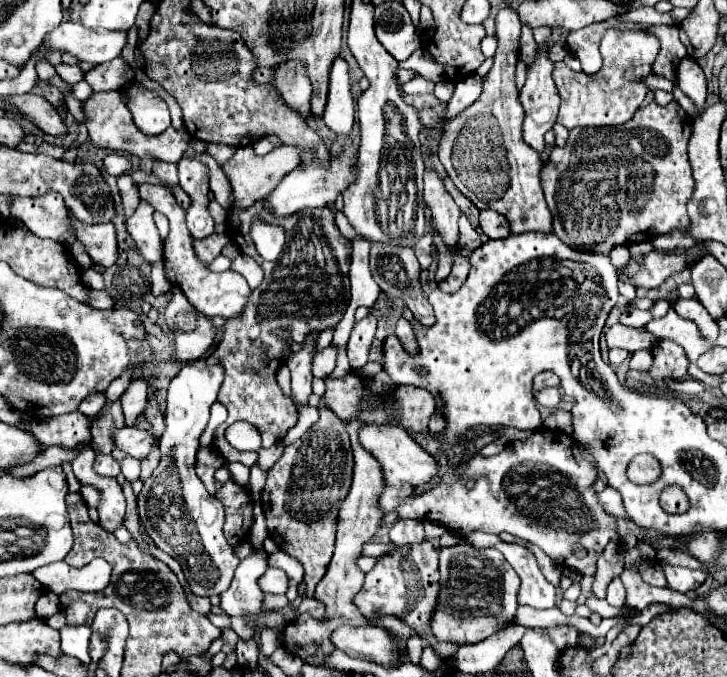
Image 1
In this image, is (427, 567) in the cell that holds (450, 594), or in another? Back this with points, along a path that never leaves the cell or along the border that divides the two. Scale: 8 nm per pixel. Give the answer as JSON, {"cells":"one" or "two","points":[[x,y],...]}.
{"cells":"two","points":[[439,547],[441,590],[438,594],[437,608],[434,610],[430,628],[433,630],[433,635],[439,641],[450,641],[460,643],[461,645]]}

